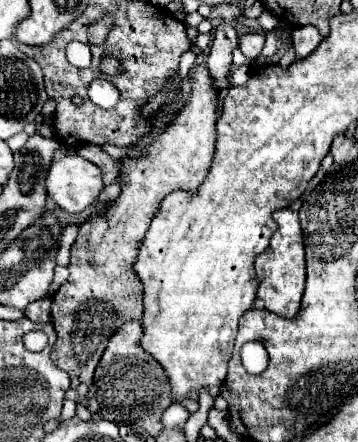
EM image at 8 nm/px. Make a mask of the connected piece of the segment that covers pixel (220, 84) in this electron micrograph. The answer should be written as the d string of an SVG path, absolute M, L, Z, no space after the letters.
M216 28L214 32L214 42L210 46L210 54L208 54L208 68L210 74L214 78L214 84L218 90L224 90L230 86L228 76L234 68L232 64L232 50L238 44L238 36L234 28Z

